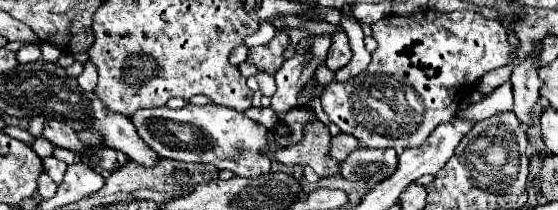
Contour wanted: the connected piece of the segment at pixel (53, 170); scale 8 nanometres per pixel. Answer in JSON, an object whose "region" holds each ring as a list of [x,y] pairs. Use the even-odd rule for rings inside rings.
{"region":[[[46,157],[46,159],[42,159],[42,163],[44,163],[44,171],[56,181],[56,183],[62,183],[62,177],[64,177],[64,173],[66,173],[66,163],[64,161],[60,161],[60,159],[56,159],[56,157]]]}

